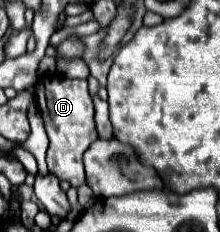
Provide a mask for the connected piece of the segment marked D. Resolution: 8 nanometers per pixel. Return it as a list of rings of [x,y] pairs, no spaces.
[[[42,77],[36,83],[36,103],[44,119],[44,127],[50,139],[46,161],[52,175],[68,181],[72,187],[84,185],[84,151],[98,139],[94,127],[94,103],[88,95],[88,83],[84,79],[66,77]]]

